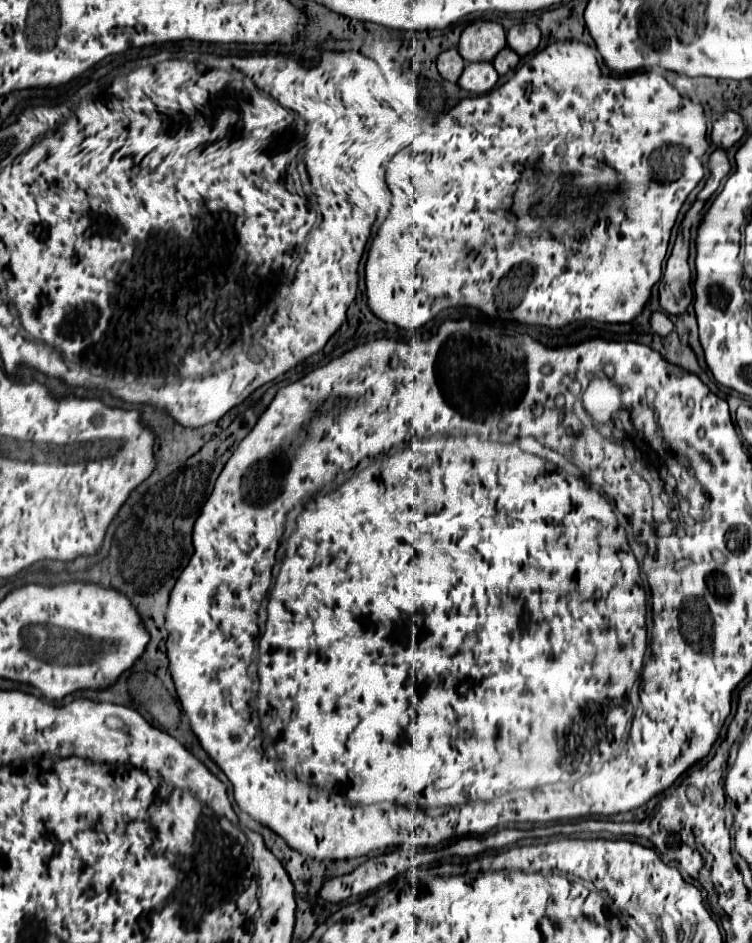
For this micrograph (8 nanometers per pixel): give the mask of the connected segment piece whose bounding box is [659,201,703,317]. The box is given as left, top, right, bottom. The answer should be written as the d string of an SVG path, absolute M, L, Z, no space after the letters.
M695 201L693 207L687 211L681 233L677 235L675 247L667 261L665 273L659 281L659 299L661 307L667 315L683 315L693 299L693 285L691 285L691 269L689 269L689 241L691 241L691 227L701 219L703 203Z

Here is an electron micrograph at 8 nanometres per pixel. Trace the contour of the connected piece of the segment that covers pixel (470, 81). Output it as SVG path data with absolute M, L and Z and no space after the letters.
M475 61L475 63L467 63L463 69L463 75L459 77L459 85L475 95L487 93L489 89L495 87L499 75L493 69L493 63L489 61Z

